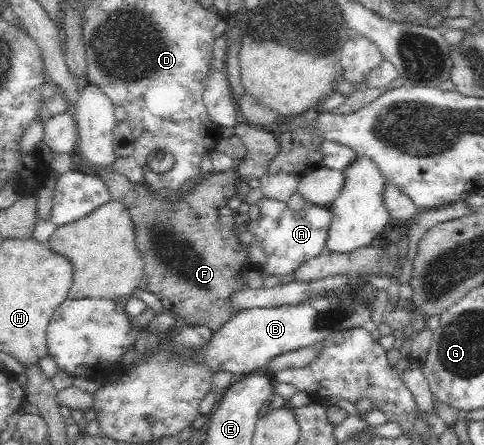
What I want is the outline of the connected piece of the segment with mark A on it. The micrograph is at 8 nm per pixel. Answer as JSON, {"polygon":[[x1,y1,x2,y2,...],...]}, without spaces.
{"polygon":[[262,197,253,206,253,209,253,220,246,228,254,237,253,243,261,247,267,257,265,263,253,266,257,267,262,279,265,279,266,276,275,276,275,278,287,276,304,261,319,255,326,249,332,221,332,214,327,207,307,204,301,211,294,212,287,208,286,203]]}

